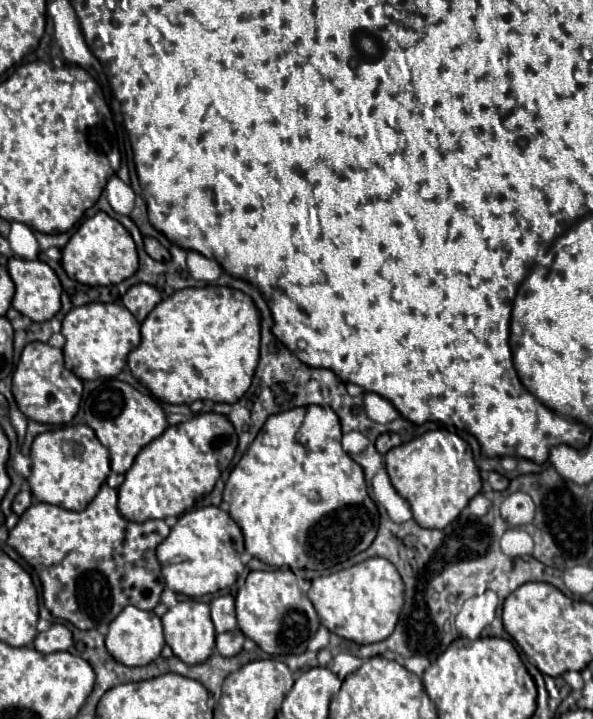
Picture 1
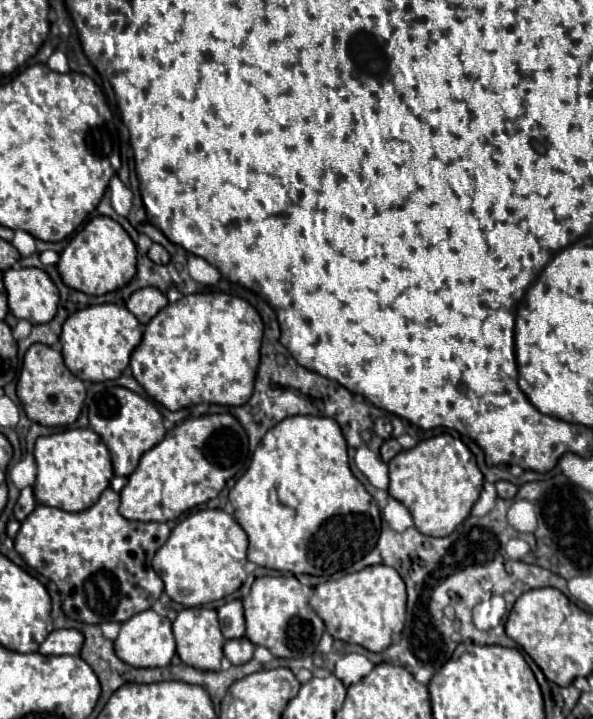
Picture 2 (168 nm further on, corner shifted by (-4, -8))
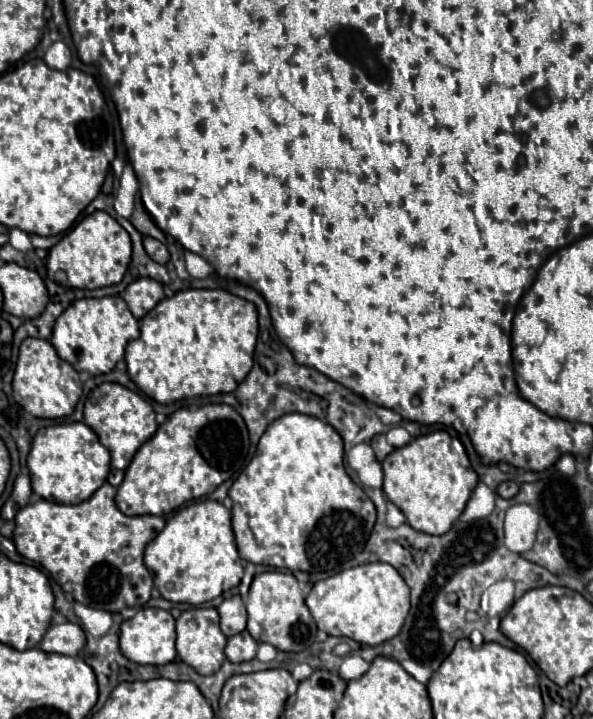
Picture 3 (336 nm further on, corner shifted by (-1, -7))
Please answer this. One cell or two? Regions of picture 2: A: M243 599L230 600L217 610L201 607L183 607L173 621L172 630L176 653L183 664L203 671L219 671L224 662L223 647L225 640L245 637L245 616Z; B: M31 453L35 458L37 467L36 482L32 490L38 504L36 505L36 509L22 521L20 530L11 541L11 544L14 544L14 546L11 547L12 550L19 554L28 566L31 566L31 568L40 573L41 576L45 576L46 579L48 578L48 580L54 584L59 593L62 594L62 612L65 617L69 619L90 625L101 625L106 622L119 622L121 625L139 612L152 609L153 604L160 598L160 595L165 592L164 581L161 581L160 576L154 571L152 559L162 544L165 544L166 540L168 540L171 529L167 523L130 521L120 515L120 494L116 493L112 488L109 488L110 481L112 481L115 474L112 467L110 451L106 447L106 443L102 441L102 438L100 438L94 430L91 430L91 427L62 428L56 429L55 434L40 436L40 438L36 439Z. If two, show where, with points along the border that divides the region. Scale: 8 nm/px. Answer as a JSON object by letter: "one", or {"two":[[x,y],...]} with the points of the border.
{"A":{"two":[[217,610],[219,628],[225,639]]},"B":{"two":[[108,488],[92,505],[82,511],[65,511],[59,507],[38,504]]}}

